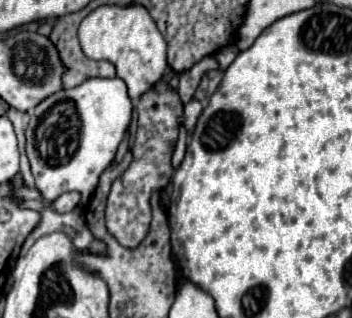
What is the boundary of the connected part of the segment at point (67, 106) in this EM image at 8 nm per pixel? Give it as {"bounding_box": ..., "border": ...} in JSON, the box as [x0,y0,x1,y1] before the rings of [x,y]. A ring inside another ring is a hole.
{"bounding_box":[25,79,133,203],"border":[[[87,79],[73,89],[61,89],[41,101],[25,129],[27,159],[35,177],[35,189],[45,203],[53,203],[67,191],[81,191],[85,201],[93,195],[99,175],[115,159],[117,147],[131,123],[133,105],[123,79]]]}

